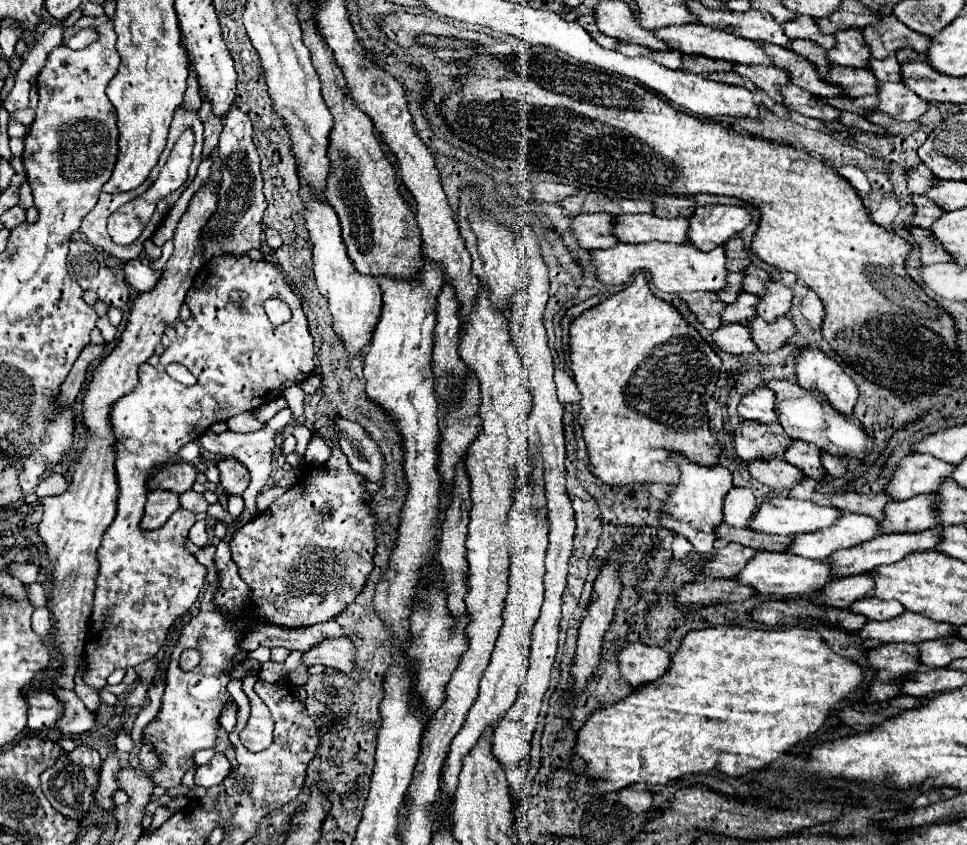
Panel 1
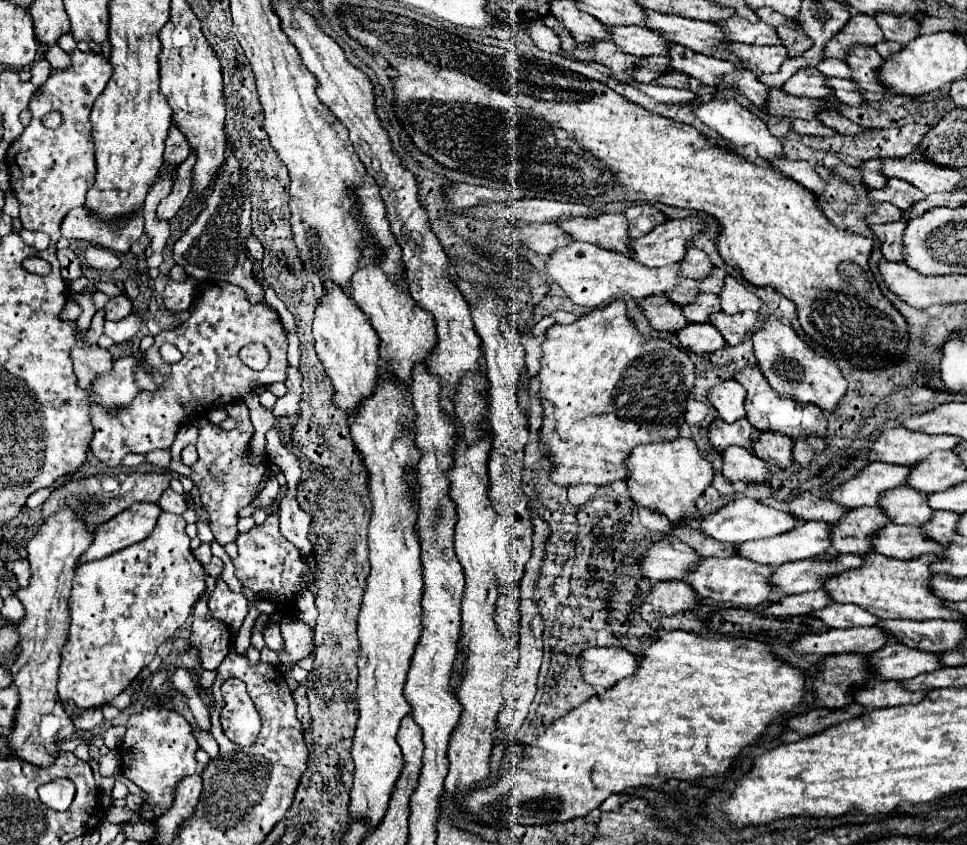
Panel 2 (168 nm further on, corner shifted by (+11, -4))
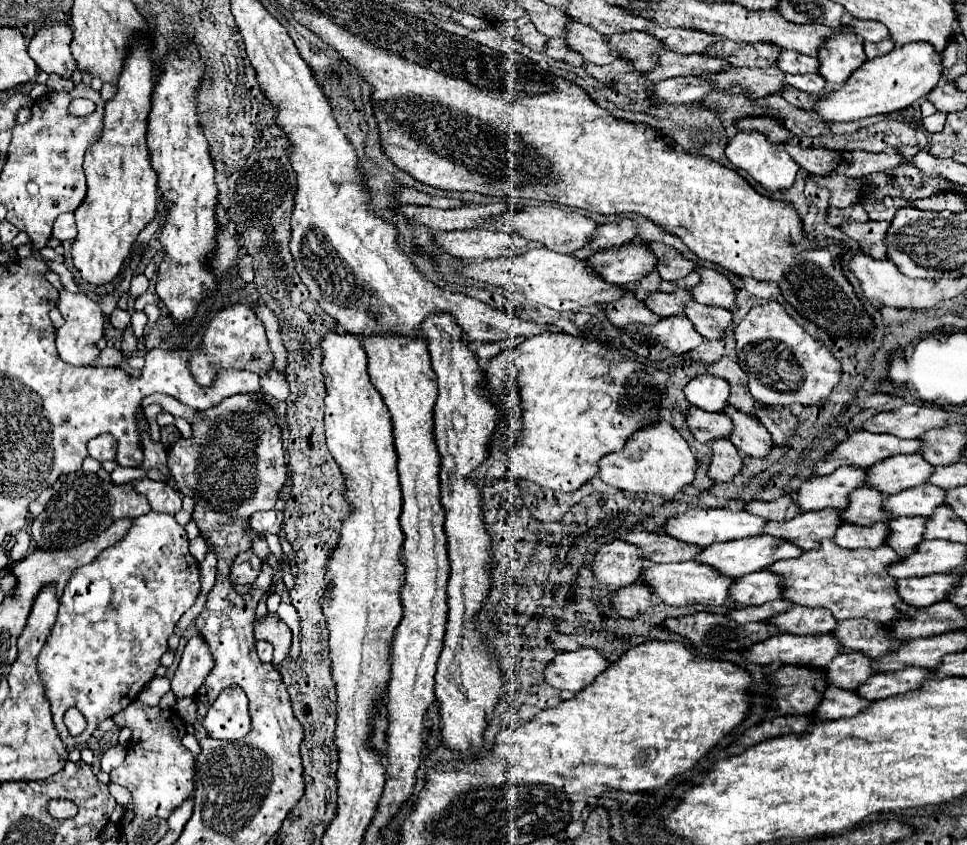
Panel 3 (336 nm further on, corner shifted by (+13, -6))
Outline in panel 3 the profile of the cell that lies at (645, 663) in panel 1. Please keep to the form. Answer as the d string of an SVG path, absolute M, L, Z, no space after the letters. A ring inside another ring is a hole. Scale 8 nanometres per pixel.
M582 647L578 651L560 653L546 667L544 675L552 687L578 693L578 691L586 689L594 681L594 677L604 673L610 665L612 665L612 661L608 661L596 649Z

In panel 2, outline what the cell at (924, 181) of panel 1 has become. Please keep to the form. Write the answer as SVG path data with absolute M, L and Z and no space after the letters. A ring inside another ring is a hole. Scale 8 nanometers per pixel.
M868 159L858 169L862 171L862 181L868 187L882 187L884 185L886 177L880 173L880 161L878 159Z

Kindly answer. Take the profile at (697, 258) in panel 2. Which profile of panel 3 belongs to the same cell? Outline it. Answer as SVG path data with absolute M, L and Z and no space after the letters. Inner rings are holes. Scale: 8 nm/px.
M650 243L650 249L660 259L656 271L660 273L660 277L664 281L678 281L678 279L686 277L688 273L692 273L696 267L694 261L686 259L680 251L676 251L664 243Z

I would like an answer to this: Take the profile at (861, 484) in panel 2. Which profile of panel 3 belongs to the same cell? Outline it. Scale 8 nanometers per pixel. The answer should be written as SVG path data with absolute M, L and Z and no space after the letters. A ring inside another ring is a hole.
M846 465L836 469L832 475L814 477L800 485L796 505L802 511L820 511L820 509L846 509L850 505L850 493L866 485L868 471L864 467Z

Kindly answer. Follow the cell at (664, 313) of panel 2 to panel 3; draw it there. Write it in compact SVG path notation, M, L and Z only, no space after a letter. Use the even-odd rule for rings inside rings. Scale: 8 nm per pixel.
M632 291L626 293L626 297L608 303L606 305L606 315L616 327L626 327L630 323L644 323L644 325L654 325L662 321L660 315L650 311L644 301L638 301Z

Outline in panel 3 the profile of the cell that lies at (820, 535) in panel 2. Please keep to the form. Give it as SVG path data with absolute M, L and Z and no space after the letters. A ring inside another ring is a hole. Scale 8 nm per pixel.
M758 535L758 537L748 537L748 539L710 545L698 555L696 561L714 565L714 569L718 569L722 573L728 573L730 577L742 577L742 575L748 575L748 573L754 573L754 571L762 571L762 569L770 567L772 563L776 563L780 559L800 557L802 553L804 553L804 549L800 549L798 545L794 545L794 543L786 541L786 539L772 537L772 535Z

